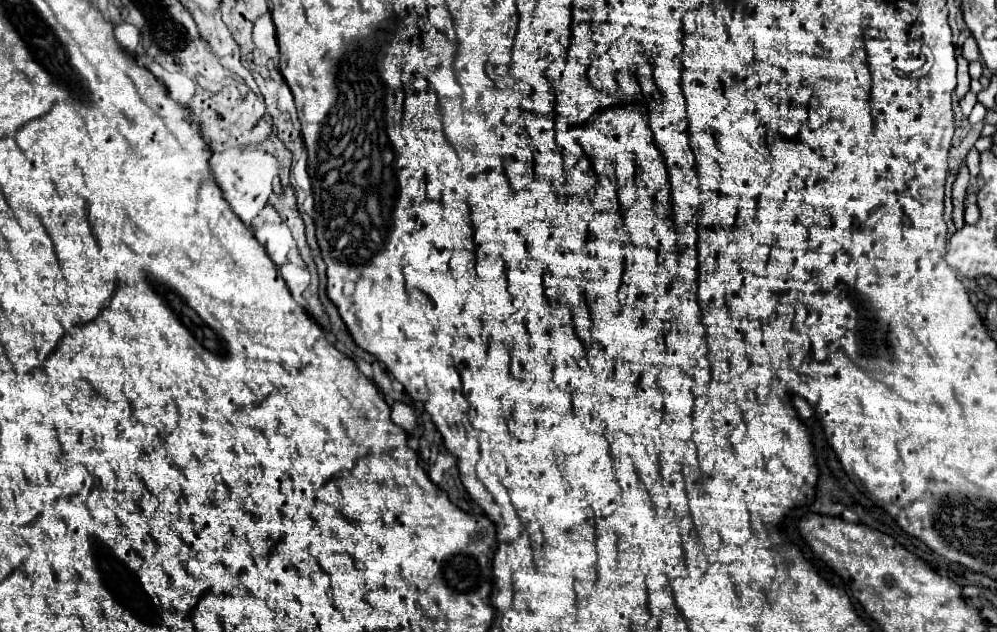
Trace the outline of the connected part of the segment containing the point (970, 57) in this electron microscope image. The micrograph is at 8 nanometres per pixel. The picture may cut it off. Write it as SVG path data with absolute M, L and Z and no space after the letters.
M967 37L963 47L961 47L961 55L967 59L967 61L977 61L979 59L979 49L977 49L977 43L973 37Z

